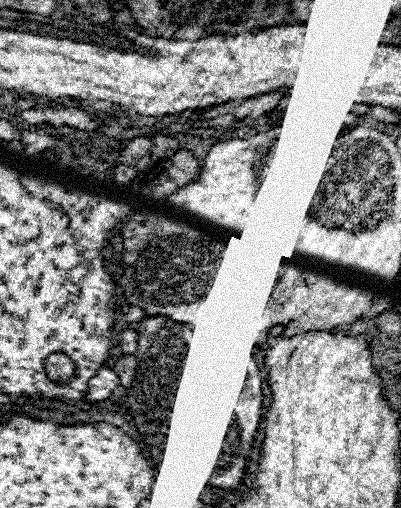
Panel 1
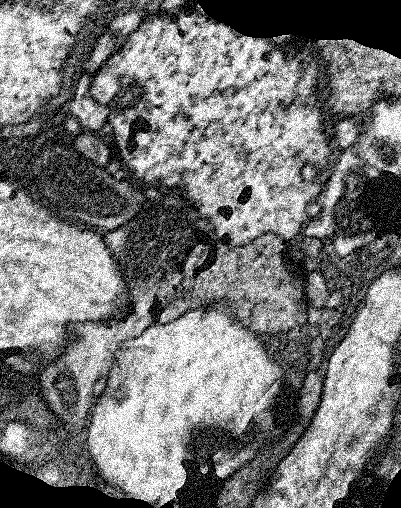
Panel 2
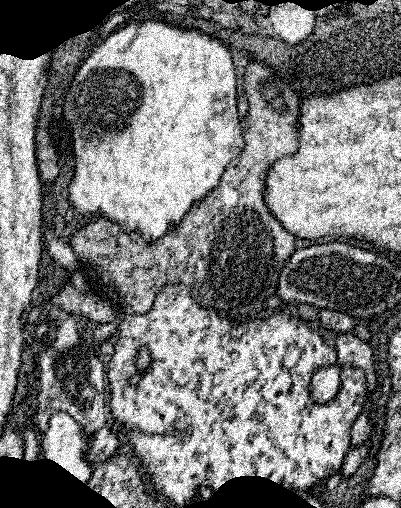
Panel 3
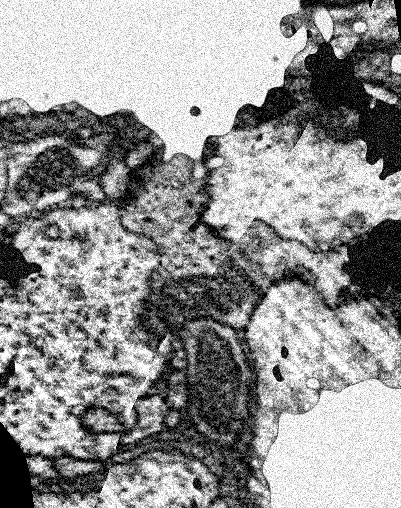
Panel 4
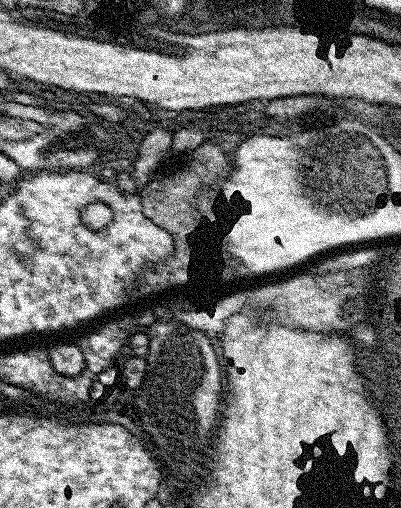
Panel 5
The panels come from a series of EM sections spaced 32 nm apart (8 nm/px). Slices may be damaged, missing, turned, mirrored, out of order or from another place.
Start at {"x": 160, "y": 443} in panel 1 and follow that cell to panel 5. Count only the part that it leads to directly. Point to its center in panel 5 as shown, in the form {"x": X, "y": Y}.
{"x": 181, "y": 396}

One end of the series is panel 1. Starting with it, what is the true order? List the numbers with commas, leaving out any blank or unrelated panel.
1, 5, 3, 4, 2

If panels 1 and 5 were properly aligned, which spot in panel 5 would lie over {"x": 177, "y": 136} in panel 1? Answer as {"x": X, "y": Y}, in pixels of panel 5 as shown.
{"x": 200, "y": 131}

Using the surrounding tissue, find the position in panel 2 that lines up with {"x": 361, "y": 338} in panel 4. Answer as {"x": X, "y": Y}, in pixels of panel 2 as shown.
{"x": 22, "y": 326}

